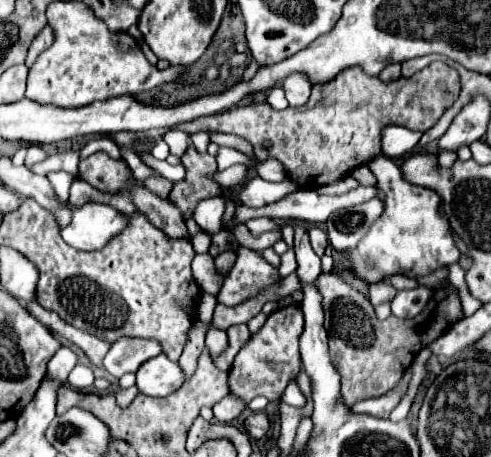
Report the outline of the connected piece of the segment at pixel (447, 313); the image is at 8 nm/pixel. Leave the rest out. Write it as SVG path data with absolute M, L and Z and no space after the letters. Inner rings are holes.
M324 273L318 277L318 291L324 297L324 327L330 337L330 359L342 377L340 397L346 407L356 401L388 393L400 381L418 351L438 339L442 329L446 329L452 321L462 319L458 295L450 285L436 289L426 311L422 311L416 319L394 319L392 315L386 321L378 321L368 297L354 291L338 275Z

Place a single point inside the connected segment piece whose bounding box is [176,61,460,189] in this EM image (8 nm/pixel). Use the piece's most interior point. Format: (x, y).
(340, 127)

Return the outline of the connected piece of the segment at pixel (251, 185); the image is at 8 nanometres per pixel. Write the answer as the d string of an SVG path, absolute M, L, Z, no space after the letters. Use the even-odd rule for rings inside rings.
M252 175L246 179L246 183L236 193L238 193L238 201L244 205L264 207L272 201L282 199L282 195L288 195L294 189L298 189L298 187L294 183L290 183L290 179L280 181L280 183L270 183L258 175Z

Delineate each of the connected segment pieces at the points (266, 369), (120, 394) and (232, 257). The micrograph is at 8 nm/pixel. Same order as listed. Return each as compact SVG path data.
M288 305L288 307L276 309L266 319L264 327L256 335L252 335L250 341L246 343L246 347L242 347L242 351L236 355L234 367L230 369L230 393L240 397L246 403L250 403L254 397L260 397L260 395L264 395L268 401L278 401L282 397L286 385L290 383L290 379L294 379L302 371L302 359L300 359L300 351L298 351L302 331L304 331L304 315L298 305Z
M130 387L130 389L124 389L124 391L122 391L122 389L118 389L115 393L116 402L120 407L126 408L130 405L132 399L134 399L134 395L136 395L136 393L138 393L138 389L136 389L136 387Z
M224 251L224 253L220 253L220 255L214 259L216 271L218 271L222 277L228 277L230 269L234 267L234 263L236 263L236 253L234 253L234 251Z

